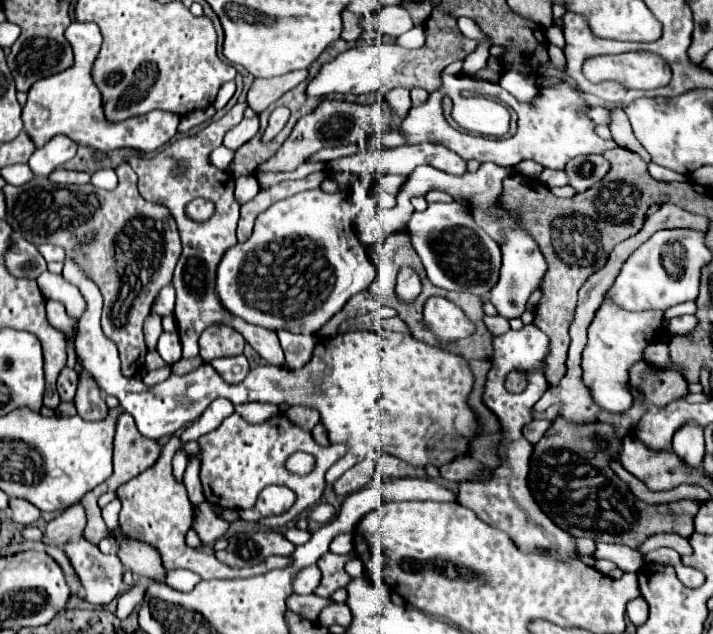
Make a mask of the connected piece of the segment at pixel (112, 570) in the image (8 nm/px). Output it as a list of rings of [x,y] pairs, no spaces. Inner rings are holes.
[[[86,539],[68,541],[64,551],[76,569],[82,587],[84,599],[92,605],[108,605],[122,589],[122,575],[124,565],[120,563],[118,555],[114,553],[100,553],[96,545],[88,543]]]

